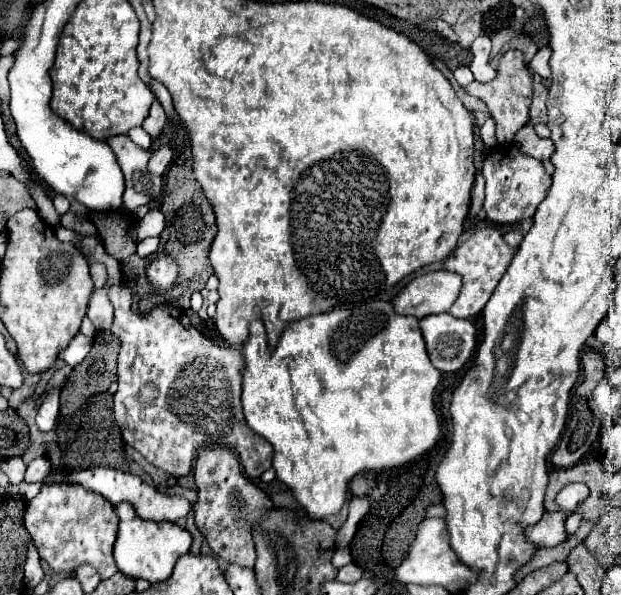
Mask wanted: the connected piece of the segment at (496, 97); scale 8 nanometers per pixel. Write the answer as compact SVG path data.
M509 49L497 67L497 75L493 81L489 83L475 83L465 87L467 93L483 99L489 107L491 117L495 119L497 125L497 141L499 143L511 143L513 135L527 125L529 121L529 105L531 105L531 97L533 97L533 73L529 69L529 65L525 63L525 55L517 49Z

